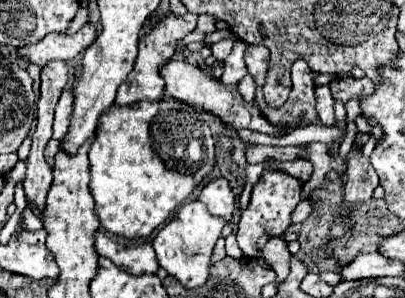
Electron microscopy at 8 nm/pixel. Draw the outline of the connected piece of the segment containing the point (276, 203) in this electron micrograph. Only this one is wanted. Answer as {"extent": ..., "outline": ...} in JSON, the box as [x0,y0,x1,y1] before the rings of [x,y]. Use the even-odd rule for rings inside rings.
{"extent":[236,169,302,257],"outline":[[[266,169],[262,173],[260,181],[252,189],[250,205],[240,215],[238,231],[236,231],[238,245],[246,253],[246,257],[256,257],[256,243],[258,243],[260,235],[270,233],[272,237],[278,237],[290,227],[290,215],[292,215],[294,207],[302,201],[300,191],[302,191],[302,181],[298,181],[296,177],[292,177],[280,169]]]}

